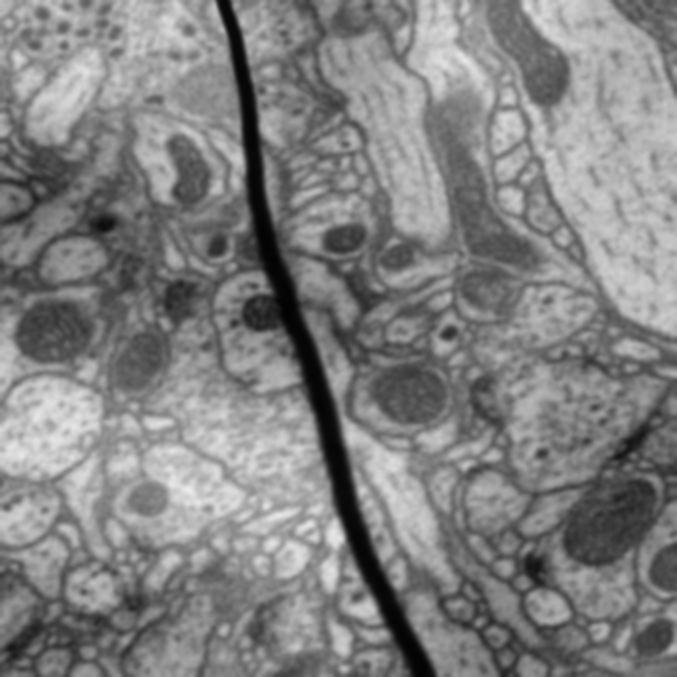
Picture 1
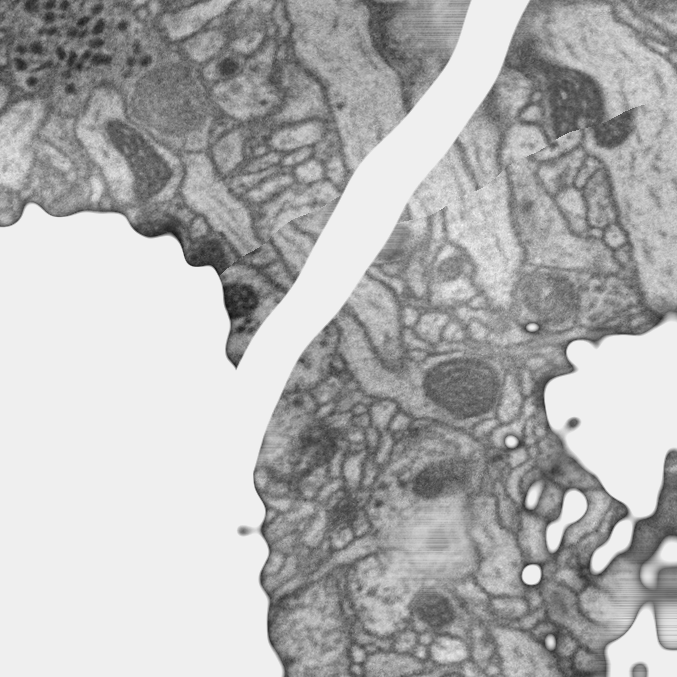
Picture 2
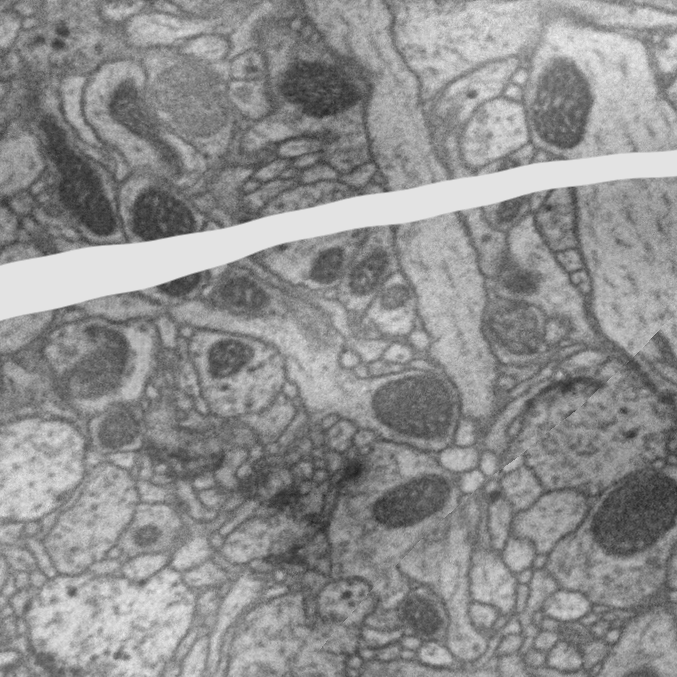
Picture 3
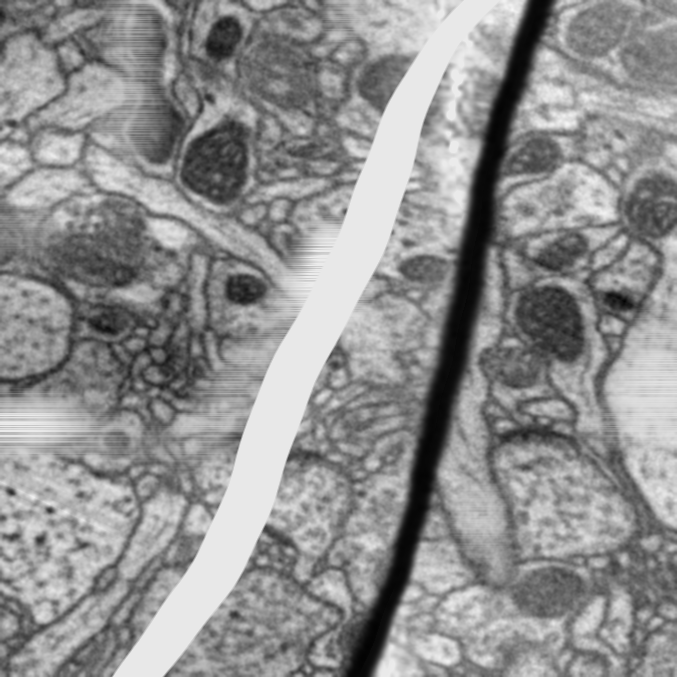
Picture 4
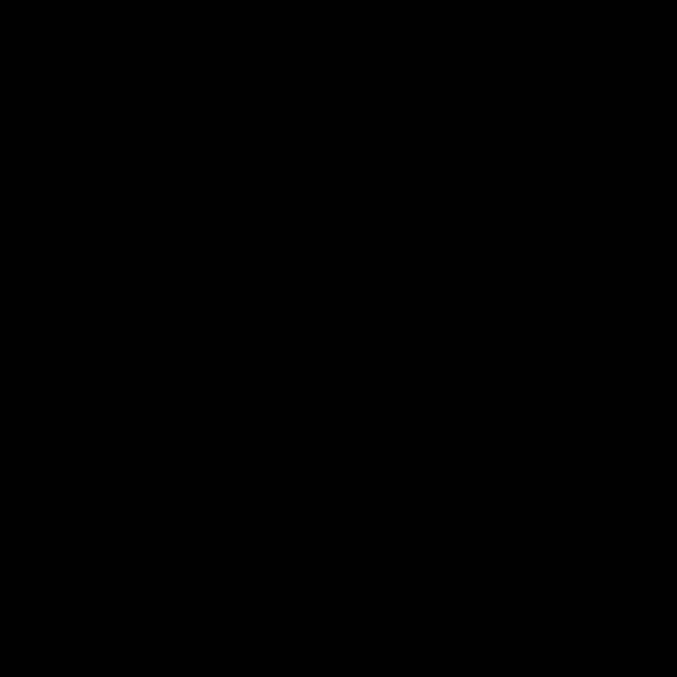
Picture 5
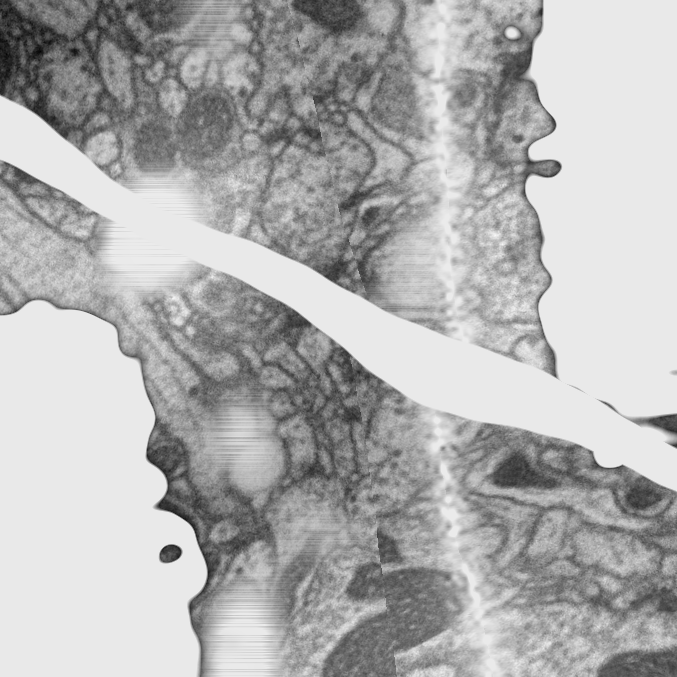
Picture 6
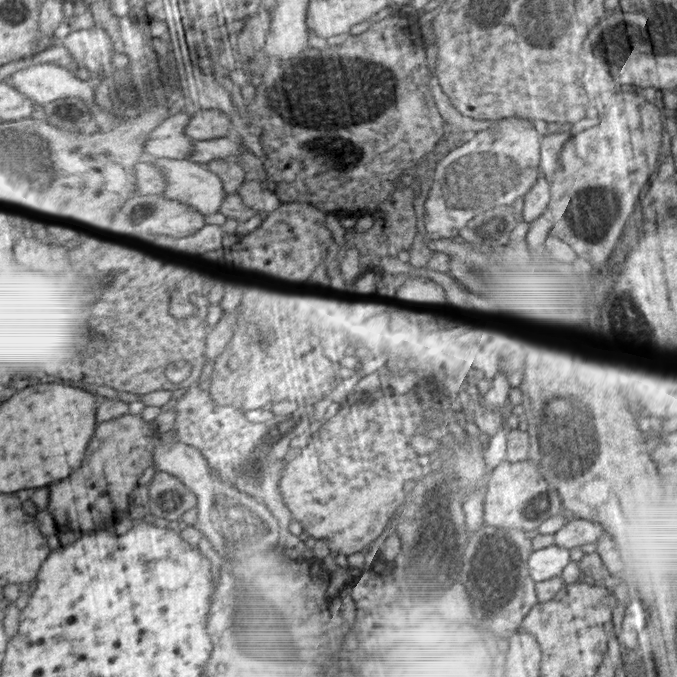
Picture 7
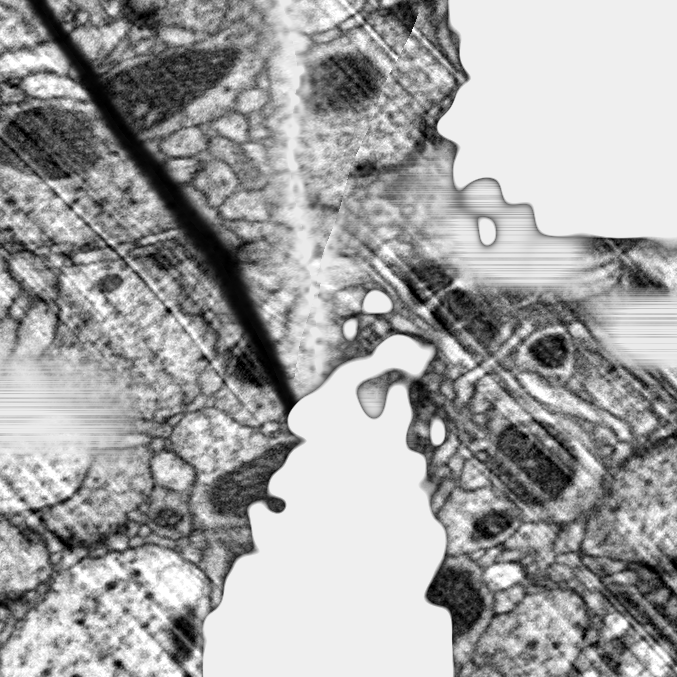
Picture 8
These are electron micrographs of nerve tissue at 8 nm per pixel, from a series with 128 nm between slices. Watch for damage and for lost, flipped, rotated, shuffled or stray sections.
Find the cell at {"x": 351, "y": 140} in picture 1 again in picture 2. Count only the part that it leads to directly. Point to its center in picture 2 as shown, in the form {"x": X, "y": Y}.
{"x": 289, "y": 138}

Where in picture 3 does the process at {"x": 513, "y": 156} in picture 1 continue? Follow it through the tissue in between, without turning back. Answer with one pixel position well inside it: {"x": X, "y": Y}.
{"x": 504, "y": 208}

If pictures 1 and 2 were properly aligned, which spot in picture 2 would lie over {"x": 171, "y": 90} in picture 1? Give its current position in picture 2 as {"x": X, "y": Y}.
{"x": 130, "y": 97}

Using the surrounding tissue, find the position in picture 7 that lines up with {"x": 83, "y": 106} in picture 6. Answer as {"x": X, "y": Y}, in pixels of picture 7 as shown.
{"x": 558, "y": 610}

